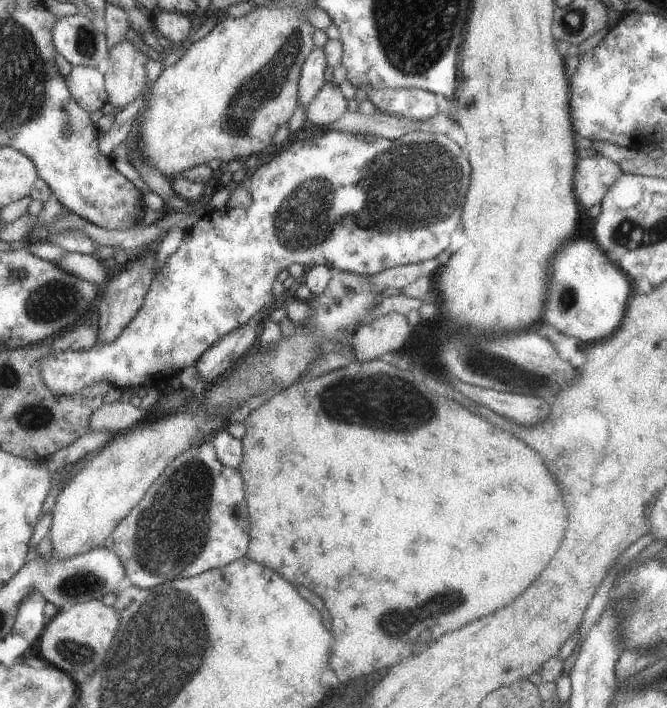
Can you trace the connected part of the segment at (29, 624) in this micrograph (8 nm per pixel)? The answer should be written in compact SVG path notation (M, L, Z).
M39 592L27 594L18 606L10 633L25 638L31 644L46 625L46 621L43 621L43 607L46 604Z

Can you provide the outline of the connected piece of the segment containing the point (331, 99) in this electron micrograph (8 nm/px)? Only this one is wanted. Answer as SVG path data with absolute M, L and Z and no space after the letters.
M325 81L321 90L307 104L304 110L305 118L313 125L329 126L345 112L346 104L347 99L341 95L339 87L333 86L331 81Z

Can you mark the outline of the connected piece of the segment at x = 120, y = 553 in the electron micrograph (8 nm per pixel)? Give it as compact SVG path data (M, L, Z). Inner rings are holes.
M197 442L191 448L179 452L171 462L161 470L161 474L151 482L141 500L117 523L111 531L111 552L121 560L125 568L125 578L115 586L111 594L105 594L100 601L112 606L116 594L131 586L149 589L160 586L174 578L190 577L206 570L221 568L233 560L246 556L247 532L249 522L243 506L243 486L236 468L223 466L217 460L213 445Z

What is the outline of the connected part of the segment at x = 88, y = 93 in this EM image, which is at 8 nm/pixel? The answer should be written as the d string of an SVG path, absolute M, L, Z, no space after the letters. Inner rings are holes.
M75 65L64 76L64 82L72 100L88 113L106 103L103 73L98 68Z

